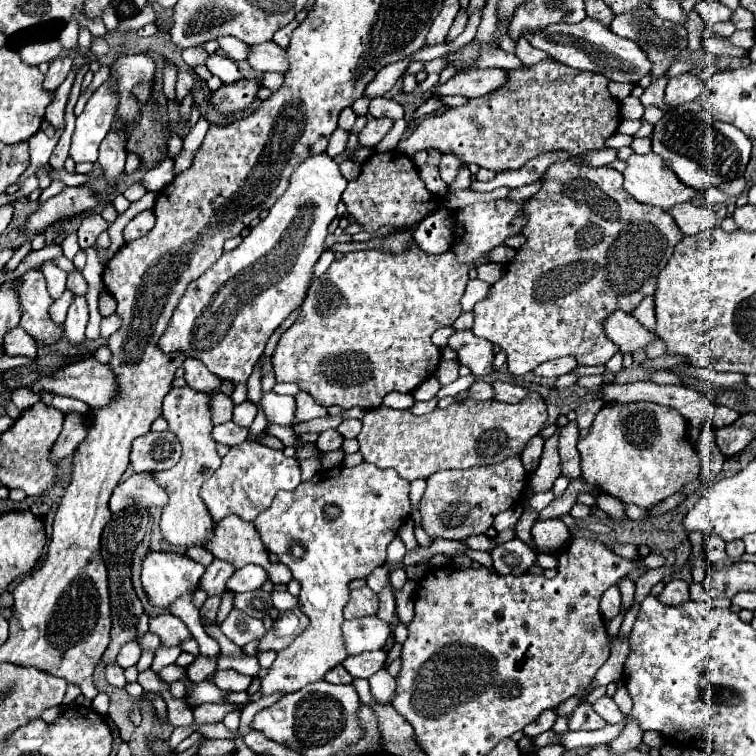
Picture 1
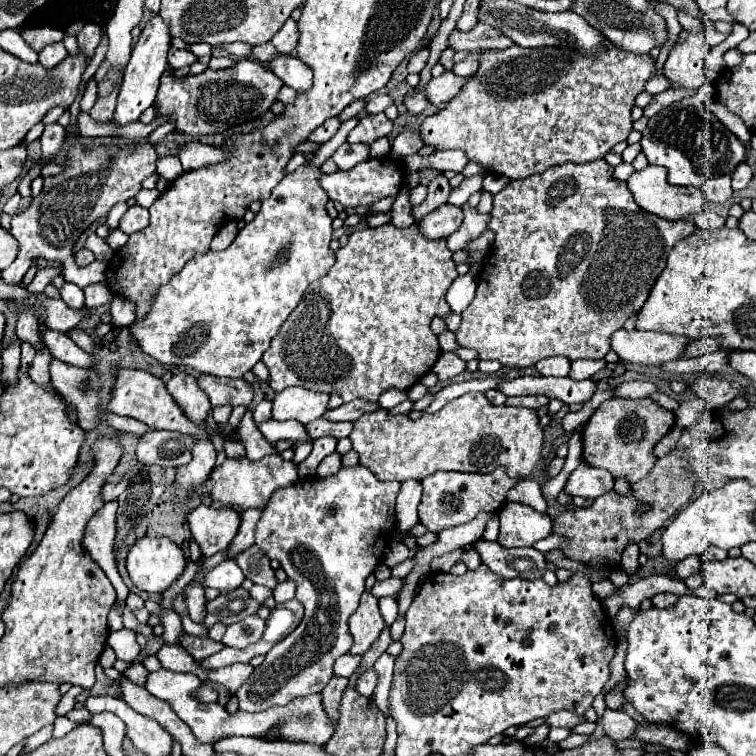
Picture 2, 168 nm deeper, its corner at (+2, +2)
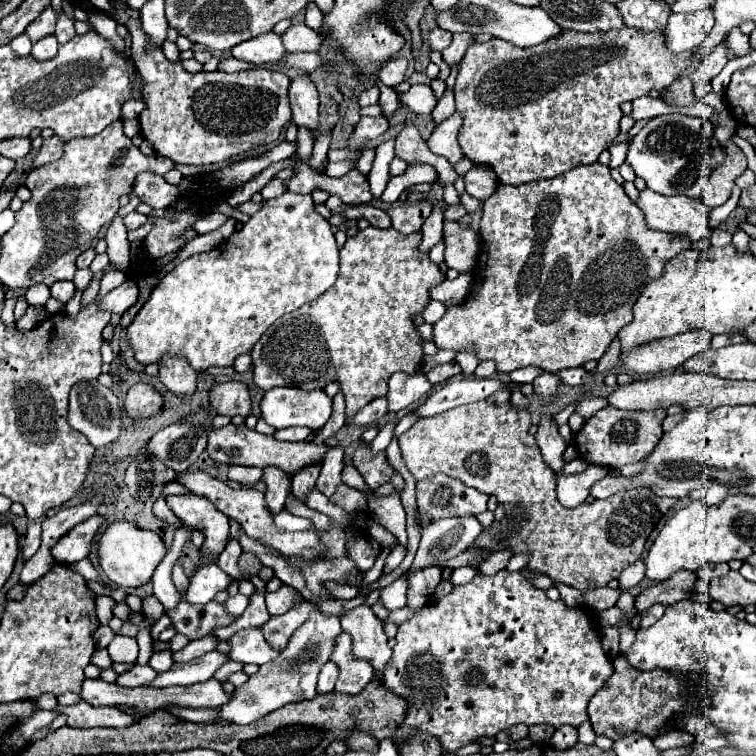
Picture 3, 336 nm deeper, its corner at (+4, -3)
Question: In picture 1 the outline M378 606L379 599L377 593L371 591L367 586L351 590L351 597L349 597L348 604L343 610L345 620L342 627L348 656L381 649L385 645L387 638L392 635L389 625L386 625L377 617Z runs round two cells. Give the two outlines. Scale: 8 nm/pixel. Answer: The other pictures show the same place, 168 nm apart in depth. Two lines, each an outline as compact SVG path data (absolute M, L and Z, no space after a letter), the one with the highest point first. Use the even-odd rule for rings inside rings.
M367 586L351 590L348 604L344 607L343 617L345 620L377 616L379 599L377 593L371 591Z
M377 616L344 620L342 632L348 656L381 649L392 635L389 625Z

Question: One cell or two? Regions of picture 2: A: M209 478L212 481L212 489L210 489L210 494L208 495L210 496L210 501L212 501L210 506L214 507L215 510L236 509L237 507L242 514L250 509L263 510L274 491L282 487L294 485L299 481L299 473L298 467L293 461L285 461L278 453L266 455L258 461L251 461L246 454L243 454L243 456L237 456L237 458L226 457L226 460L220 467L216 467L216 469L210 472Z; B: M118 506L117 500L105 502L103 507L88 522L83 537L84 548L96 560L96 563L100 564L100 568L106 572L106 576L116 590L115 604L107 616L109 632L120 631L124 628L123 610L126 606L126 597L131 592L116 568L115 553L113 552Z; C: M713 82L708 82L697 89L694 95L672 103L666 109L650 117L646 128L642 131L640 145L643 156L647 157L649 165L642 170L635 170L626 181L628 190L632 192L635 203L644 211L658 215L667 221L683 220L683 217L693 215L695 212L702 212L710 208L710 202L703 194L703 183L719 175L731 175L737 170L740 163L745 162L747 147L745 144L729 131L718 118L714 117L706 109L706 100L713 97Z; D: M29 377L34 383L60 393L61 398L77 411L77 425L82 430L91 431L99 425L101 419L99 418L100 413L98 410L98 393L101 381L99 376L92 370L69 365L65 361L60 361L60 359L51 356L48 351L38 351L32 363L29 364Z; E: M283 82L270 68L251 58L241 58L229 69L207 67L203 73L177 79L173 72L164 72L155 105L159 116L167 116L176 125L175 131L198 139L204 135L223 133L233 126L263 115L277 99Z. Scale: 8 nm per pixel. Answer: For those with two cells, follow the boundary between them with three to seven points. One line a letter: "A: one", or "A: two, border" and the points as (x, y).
A: one
B: one
C: two, border (649, 164), (663, 166), (667, 171), (667, 180), (672, 184), (700, 188)
D: two, border (51, 356), (48, 363), (48, 373), (52, 388)
E: one

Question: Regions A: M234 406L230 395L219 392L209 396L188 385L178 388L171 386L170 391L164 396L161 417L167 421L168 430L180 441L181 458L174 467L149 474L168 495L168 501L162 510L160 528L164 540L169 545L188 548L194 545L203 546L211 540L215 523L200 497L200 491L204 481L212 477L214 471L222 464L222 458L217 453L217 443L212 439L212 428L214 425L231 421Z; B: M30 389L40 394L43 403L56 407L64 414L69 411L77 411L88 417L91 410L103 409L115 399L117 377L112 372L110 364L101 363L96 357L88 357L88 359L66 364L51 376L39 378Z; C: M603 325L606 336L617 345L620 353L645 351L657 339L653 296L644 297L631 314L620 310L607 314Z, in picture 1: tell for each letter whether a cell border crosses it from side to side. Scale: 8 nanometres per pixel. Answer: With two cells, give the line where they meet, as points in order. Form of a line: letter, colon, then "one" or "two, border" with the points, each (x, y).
A: two, border (211, 396), (210, 417), (213, 425)
B: two, border (40, 394), (45, 391), (51, 391), (78, 398), (91, 409)
C: two, border (631, 313), (643, 326), (654, 333)

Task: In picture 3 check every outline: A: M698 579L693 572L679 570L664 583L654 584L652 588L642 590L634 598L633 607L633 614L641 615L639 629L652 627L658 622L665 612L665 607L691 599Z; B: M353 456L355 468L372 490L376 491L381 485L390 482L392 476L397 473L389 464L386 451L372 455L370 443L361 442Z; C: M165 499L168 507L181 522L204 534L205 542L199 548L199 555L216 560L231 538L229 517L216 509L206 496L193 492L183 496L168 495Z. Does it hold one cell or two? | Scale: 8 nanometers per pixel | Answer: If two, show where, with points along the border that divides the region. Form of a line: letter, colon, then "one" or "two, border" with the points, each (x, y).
A: two, border (665, 606), (661, 603), (654, 603), (640, 614)
B: one
C: one

